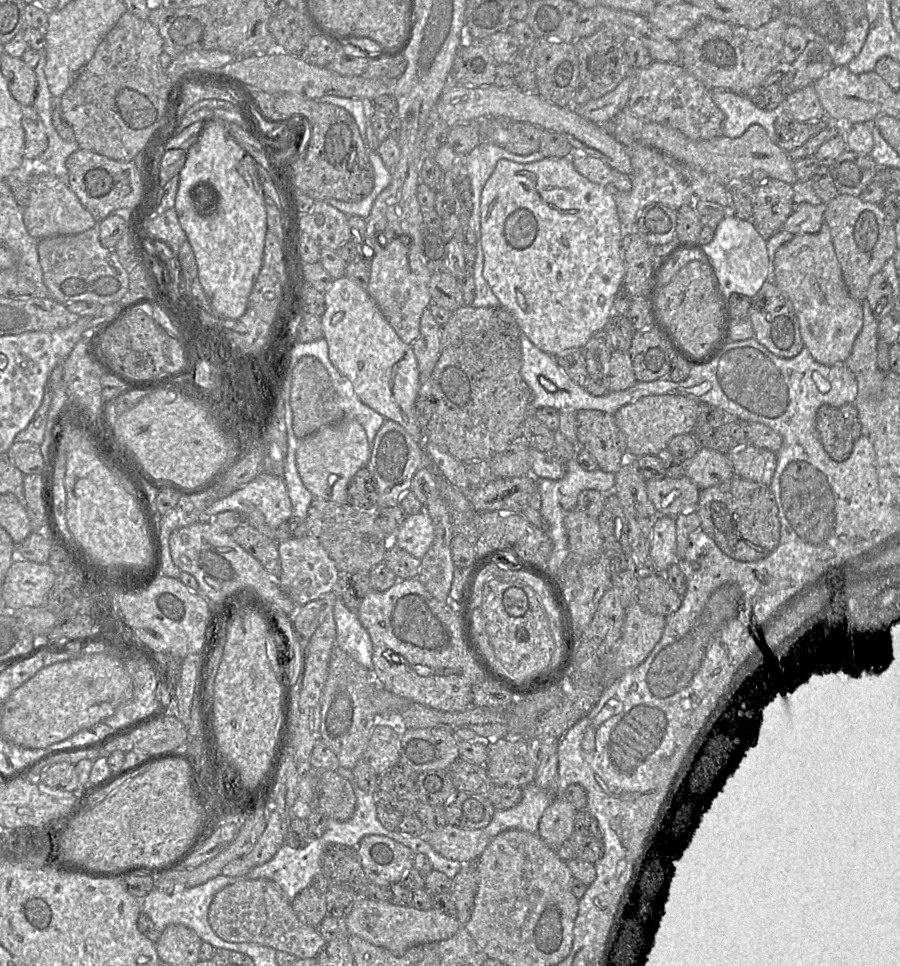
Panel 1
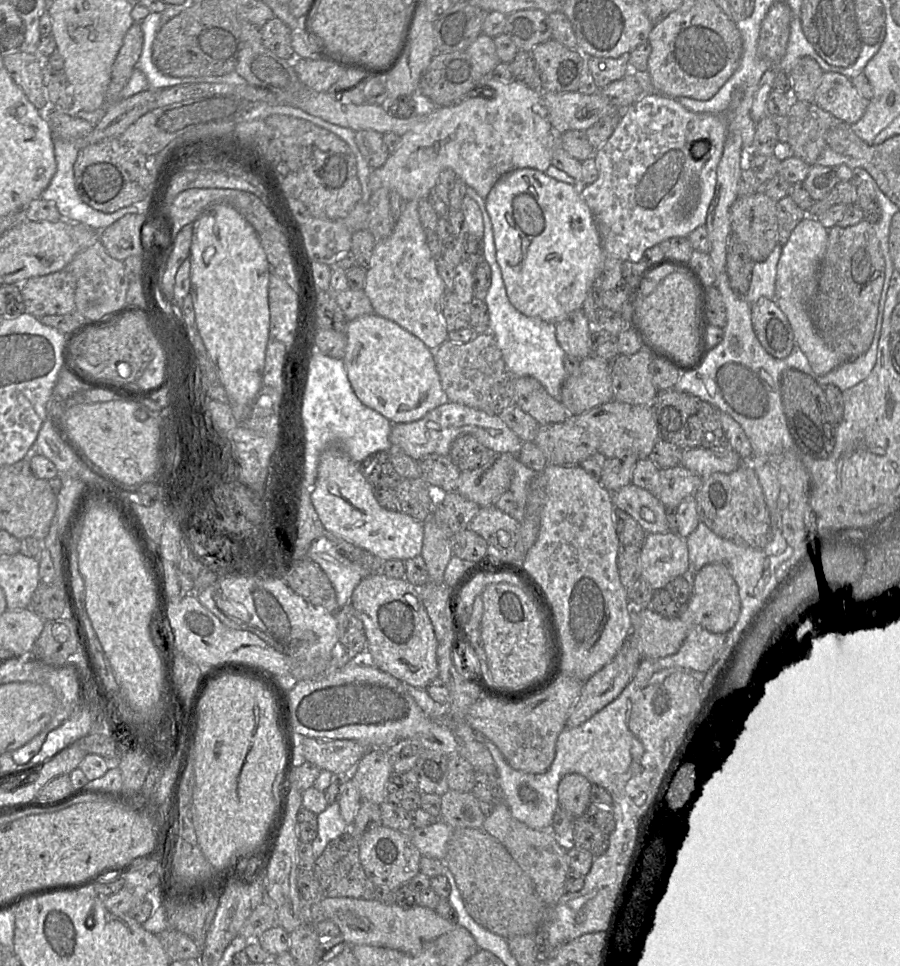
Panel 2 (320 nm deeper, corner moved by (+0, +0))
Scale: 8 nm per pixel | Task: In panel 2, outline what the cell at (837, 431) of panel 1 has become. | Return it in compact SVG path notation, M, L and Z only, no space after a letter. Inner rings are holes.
M790 368L781 375L781 396L789 431L801 452L815 459L828 459L835 446L839 421L832 412L824 388L810 375Z

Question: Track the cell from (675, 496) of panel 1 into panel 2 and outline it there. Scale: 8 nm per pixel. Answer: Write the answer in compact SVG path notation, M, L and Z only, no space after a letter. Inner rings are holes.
M631 482L611 493L614 507L628 513L646 533L665 533L670 530L665 506L653 492Z

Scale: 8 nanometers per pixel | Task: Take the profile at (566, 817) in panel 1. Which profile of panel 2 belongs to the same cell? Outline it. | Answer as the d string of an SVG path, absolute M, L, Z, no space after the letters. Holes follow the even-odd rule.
M571 773L565 775L558 785L559 808L573 817L584 815L590 804L591 783L582 775Z

